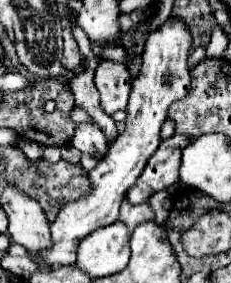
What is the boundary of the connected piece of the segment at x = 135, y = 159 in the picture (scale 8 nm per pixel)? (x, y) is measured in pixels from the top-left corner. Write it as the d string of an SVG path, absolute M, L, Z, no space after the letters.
M168 17L156 31L148 35L142 51L140 73L132 81L130 101L126 107L128 111L126 129L122 135L118 135L114 145L110 145L108 155L88 173L90 193L86 197L62 205L60 213L50 223L52 247L46 249L46 253L42 253L42 261L46 261L52 267L72 265L76 261L78 243L92 231L106 227L118 219L120 203L126 191L136 183L146 161L162 141L160 127L166 121L168 107L174 101L186 97L190 89L190 69L188 69L190 51L192 51L190 25L180 17Z

